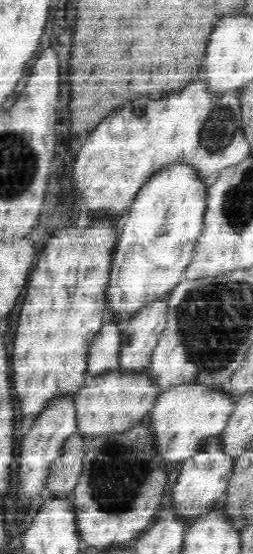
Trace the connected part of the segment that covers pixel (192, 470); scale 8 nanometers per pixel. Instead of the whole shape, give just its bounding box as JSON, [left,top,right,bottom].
[172,435,236,519]

